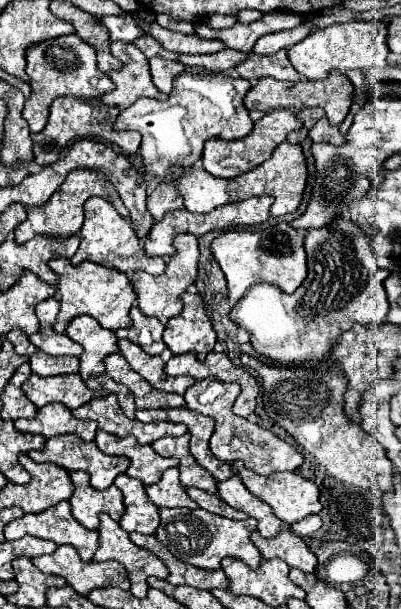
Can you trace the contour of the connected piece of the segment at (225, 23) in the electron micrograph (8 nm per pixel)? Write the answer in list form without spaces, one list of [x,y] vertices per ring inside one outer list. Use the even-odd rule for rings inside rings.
[[[208,16],[208,26],[212,28],[230,28],[238,22],[238,16]]]

